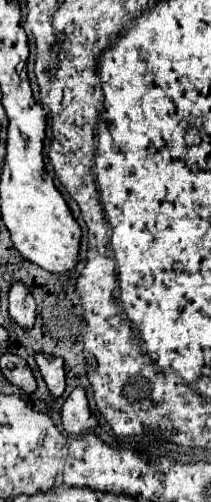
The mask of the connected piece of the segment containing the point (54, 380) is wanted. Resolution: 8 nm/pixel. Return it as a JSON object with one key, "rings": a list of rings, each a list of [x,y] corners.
{"rings":[[[37,354],[35,356],[37,366],[43,374],[43,380],[49,388],[49,392],[59,398],[65,392],[65,372],[63,372],[63,358],[49,356],[49,354]]]}

